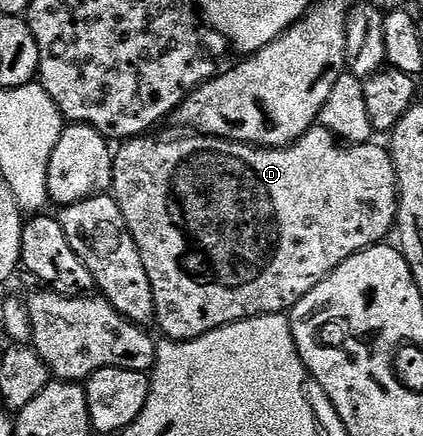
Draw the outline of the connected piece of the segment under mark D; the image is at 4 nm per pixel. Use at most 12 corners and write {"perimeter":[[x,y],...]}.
{"perimeter":[[128,139],[171,341],[290,312],[395,225],[391,152]]}

